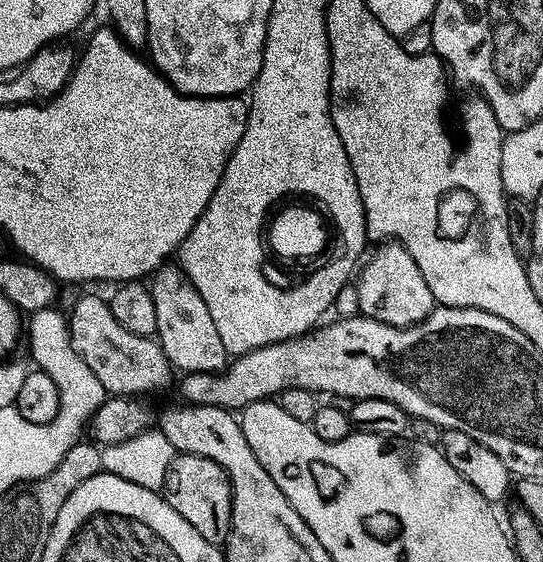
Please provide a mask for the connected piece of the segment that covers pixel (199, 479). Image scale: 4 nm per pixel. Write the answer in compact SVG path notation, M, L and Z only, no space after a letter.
M179 454L166 478L164 498L170 502L172 509L176 509L176 513L180 513L180 517L184 517L184 521L188 521L188 525L192 525L192 529L196 529L196 533L200 533L200 537L204 537L204 541L222 545L230 536L236 504L234 490L229 483L226 486L226 523L218 523L218 469L220 467L216 465L216 461L208 461L204 457Z

